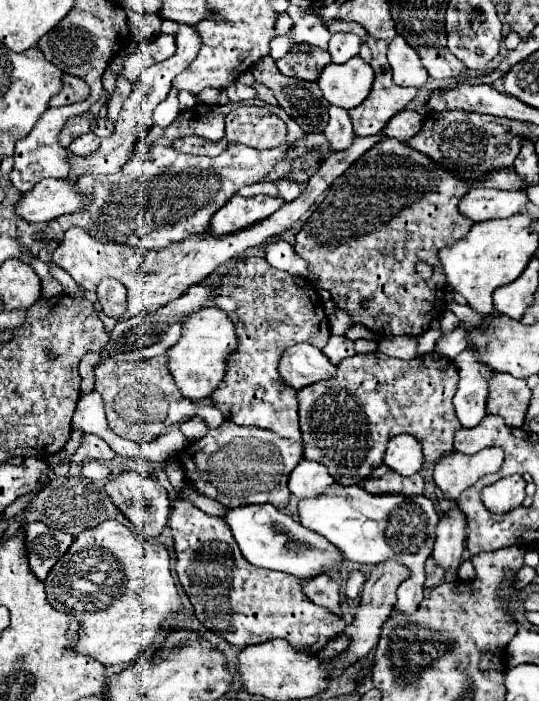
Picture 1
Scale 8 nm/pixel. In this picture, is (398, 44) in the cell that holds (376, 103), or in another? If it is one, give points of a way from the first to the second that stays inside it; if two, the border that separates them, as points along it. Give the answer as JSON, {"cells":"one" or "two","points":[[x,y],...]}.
{"cells":"two","points":[[388,42],[387,59],[389,65],[391,66],[393,81],[397,85],[400,85],[401,87],[417,88]]}

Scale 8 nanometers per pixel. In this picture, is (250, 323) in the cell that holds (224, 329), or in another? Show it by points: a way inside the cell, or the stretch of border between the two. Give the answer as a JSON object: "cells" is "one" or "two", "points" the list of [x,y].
{"cells":"two","points":[[226,369],[227,359],[231,356],[234,348],[238,348],[238,334],[235,333],[236,325],[234,321],[227,317],[227,313],[213,305]]}

